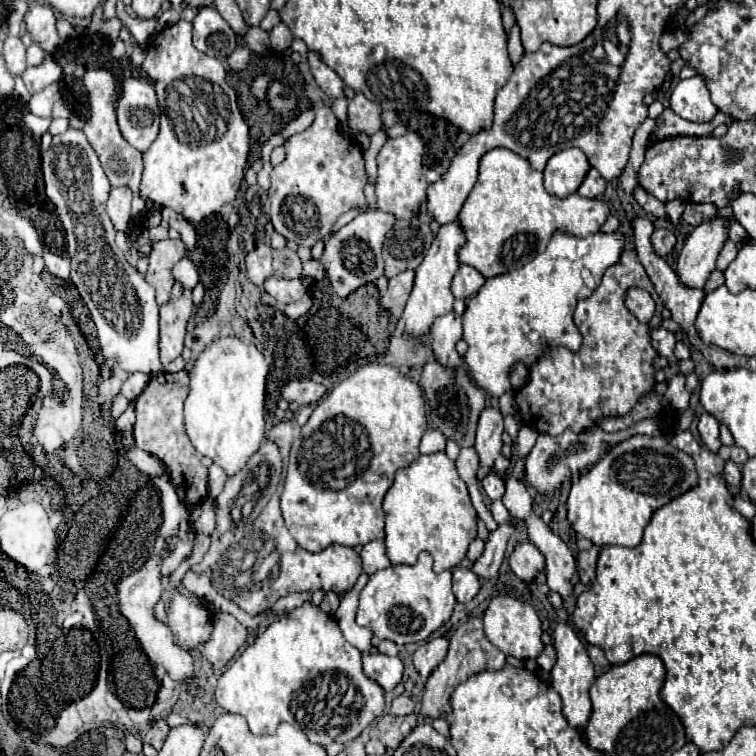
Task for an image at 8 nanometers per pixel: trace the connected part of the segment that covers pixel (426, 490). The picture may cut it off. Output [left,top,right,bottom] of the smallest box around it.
[382,452,478,572]

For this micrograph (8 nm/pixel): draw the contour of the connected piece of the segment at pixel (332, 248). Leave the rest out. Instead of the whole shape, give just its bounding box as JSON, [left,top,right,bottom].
[322,210,394,296]

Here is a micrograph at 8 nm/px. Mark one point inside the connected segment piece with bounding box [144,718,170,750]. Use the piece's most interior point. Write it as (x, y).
(157, 734)

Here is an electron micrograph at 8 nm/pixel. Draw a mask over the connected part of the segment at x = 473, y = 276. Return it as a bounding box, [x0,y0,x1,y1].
[452,264,486,298]

